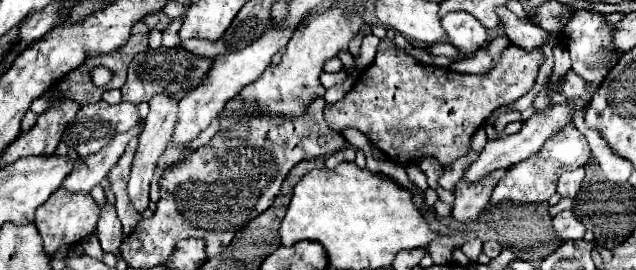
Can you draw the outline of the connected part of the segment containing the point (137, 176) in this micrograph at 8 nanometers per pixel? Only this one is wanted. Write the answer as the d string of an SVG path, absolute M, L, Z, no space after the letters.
M154 96L150 100L150 112L144 120L144 126L142 126L142 132L138 136L138 148L136 148L136 156L134 156L134 162L132 162L132 170L130 170L130 180L128 180L128 198L132 202L132 206L136 208L136 212L142 212L148 208L148 190L150 190L150 180L152 180L152 174L156 170L156 164L158 164L158 158L162 156L166 144L170 142L170 136L172 136L172 124L176 122L176 114L178 112L178 100L176 98L170 98L170 96Z

